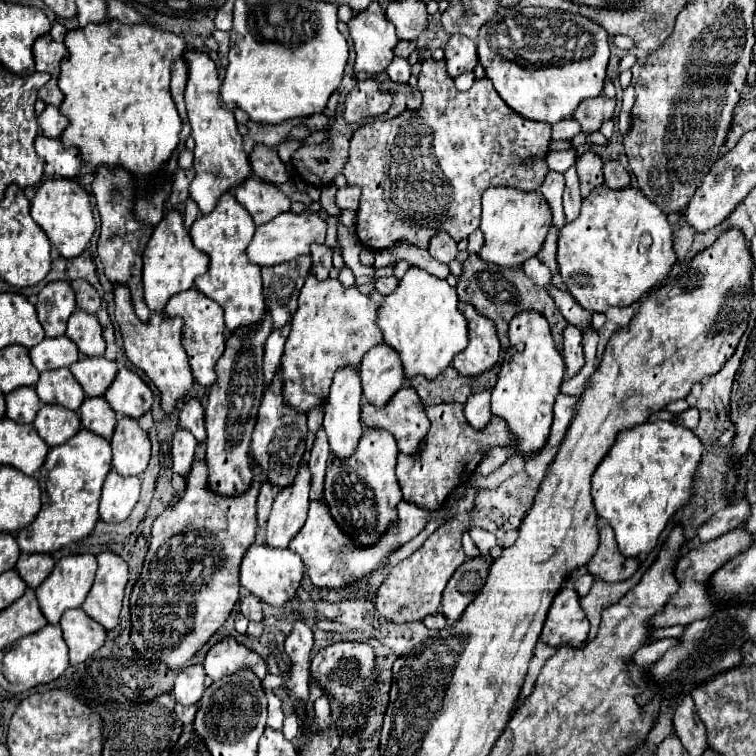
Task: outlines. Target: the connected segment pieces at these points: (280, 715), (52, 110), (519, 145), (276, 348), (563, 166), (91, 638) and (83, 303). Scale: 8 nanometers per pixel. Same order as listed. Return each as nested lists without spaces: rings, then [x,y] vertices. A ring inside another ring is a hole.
[[[264,690],[265,695],[267,696],[267,726],[281,731],[283,726],[283,721],[285,719],[285,715],[282,711],[281,701],[276,697],[273,693],[267,692]]]
[[[47,106],[41,114],[39,114],[39,126],[43,130],[45,136],[51,136],[51,138],[59,138],[63,134],[63,130],[67,128],[67,118],[59,114],[59,108],[55,106]]]
[[[427,58],[423,62],[423,68],[421,68],[421,74],[419,74],[419,90],[423,94],[423,102],[419,106],[419,110],[415,112],[401,112],[399,116],[391,118],[391,120],[375,120],[371,124],[365,124],[361,128],[355,130],[353,138],[351,138],[351,146],[349,146],[349,160],[343,168],[343,176],[347,178],[347,184],[349,186],[359,186],[361,188],[361,202],[359,202],[359,208],[357,208],[357,236],[359,240],[363,242],[363,246],[367,248],[373,248],[373,250],[381,250],[381,248],[391,248],[397,240],[407,240],[411,244],[417,244],[421,248],[427,248],[429,244],[429,238],[435,236],[437,232],[445,230],[451,234],[451,238],[455,242],[467,238],[471,232],[475,232],[479,228],[479,220],[481,220],[481,194],[487,190],[487,188],[493,188],[493,186],[507,186],[507,188],[517,188],[521,192],[531,192],[531,190],[537,190],[547,174],[547,164],[545,164],[545,154],[547,154],[547,144],[551,140],[549,132],[551,132],[551,126],[549,124],[543,124],[543,122],[533,122],[533,120],[527,120],[523,116],[519,116],[517,112],[511,112],[511,108],[507,108],[507,104],[503,104],[501,96],[495,92],[493,84],[489,78],[481,78],[481,80],[475,80],[475,84],[467,90],[467,92],[461,92],[455,88],[455,82],[453,78],[449,76],[447,72],[447,64],[445,60],[433,60],[433,58]],[[531,156],[535,160],[535,164],[531,168],[523,168],[521,162]]]
[[[285,324],[283,328],[277,328],[269,334],[267,342],[265,342],[265,366],[263,366],[263,372],[265,372],[265,382],[269,384],[273,380],[273,374],[279,366],[279,360],[283,356],[283,346],[285,346],[285,340],[289,336],[289,328],[291,324]]]
[[[573,148],[563,151],[549,151],[547,154],[547,164],[551,170],[565,172],[569,166],[576,162],[576,151]]]
[[[81,608],[67,610],[59,624],[63,630],[63,638],[69,646],[71,664],[87,660],[105,642],[105,628],[89,618]]]
[[[73,280],[71,282],[75,294],[77,294],[77,308],[89,312],[89,314],[95,314],[101,306],[101,300],[99,300],[99,294],[95,292],[95,288],[87,282],[87,280]]]

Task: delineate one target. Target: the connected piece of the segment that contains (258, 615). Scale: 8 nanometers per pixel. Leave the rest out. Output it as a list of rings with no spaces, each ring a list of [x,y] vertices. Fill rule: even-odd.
[[[251,592],[243,594],[241,600],[239,600],[239,606],[241,606],[241,614],[249,620],[263,620],[263,610],[261,610],[261,602],[257,596],[251,596]]]

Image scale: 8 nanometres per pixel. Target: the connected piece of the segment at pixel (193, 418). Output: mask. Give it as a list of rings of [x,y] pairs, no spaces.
[[[191,398],[183,404],[183,410],[179,414],[179,426],[187,428],[197,442],[205,440],[205,416],[203,416],[203,404],[197,398]]]

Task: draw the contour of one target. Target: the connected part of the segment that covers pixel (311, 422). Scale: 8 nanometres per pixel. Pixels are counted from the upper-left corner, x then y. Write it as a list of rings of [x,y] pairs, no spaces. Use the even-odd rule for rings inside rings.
[[[324,403],[315,406],[308,414],[307,414],[307,425],[308,429],[316,434],[317,430],[322,425],[323,417],[324,417]]]

